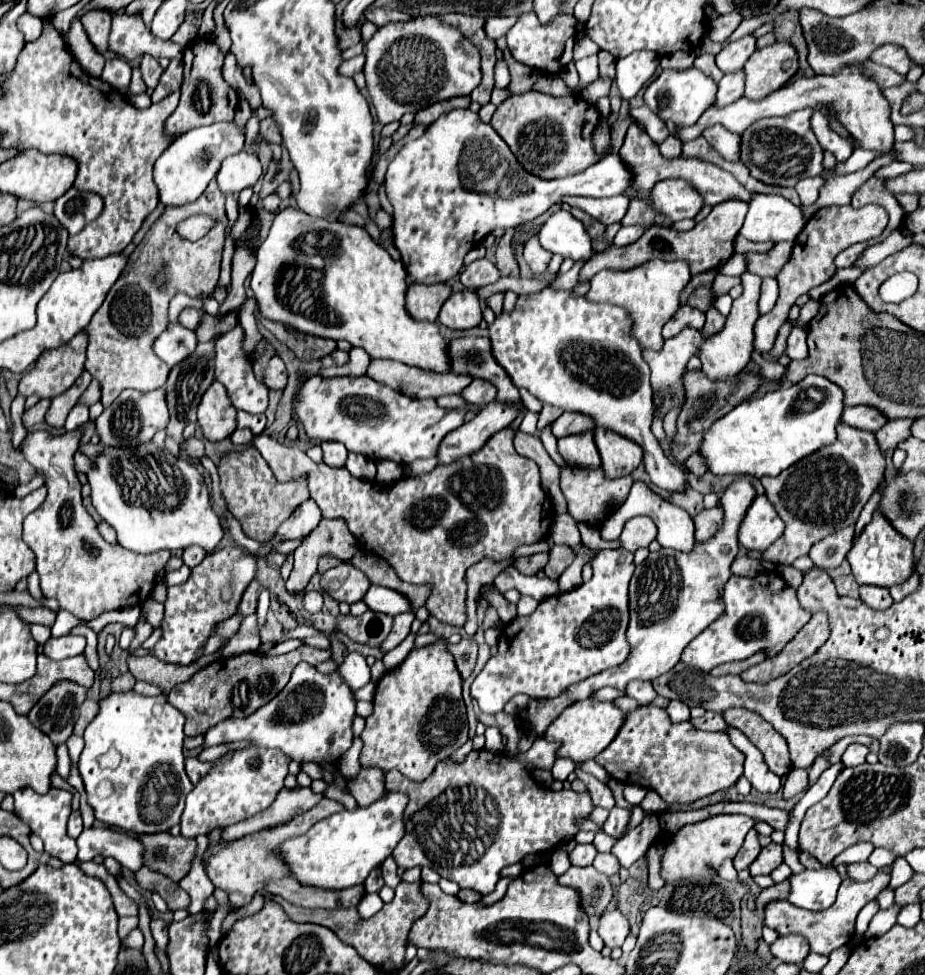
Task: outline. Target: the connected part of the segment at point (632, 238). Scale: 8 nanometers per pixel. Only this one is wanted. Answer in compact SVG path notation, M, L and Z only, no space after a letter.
M634 224L634 226L624 226L624 228L620 228L618 234L614 236L614 244L616 244L616 246L628 246L628 244L636 242L646 230L648 230L648 226L638 226L638 224Z

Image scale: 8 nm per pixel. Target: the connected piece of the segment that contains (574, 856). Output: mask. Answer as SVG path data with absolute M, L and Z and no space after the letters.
M578 844L568 854L572 866L590 866L594 862L594 856L596 856L596 848L592 844Z

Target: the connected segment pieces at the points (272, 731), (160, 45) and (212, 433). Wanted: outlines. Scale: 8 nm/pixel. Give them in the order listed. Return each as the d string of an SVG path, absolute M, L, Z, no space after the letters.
M302 662L294 668L286 688L244 720L224 720L206 732L206 748L224 742L252 740L262 748L280 748L292 760L326 760L338 762L352 746L352 720L356 716L356 698L348 684L336 672L322 674L314 666Z
M114 14L112 16L112 32L108 38L108 52L116 56L124 56L126 60L134 60L138 56L150 54L158 58L180 58L182 56L180 44L168 44L166 40L154 38L146 32L146 26L140 16L128 14Z
M216 380L202 396L198 406L198 424L204 438L210 442L222 442L236 430L236 408L230 404L226 388Z

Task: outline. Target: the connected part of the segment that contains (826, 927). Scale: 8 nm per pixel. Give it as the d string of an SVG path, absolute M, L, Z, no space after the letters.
M878 870L876 876L868 882L856 882L850 878L844 878L838 890L838 898L836 902L824 910L824 912L808 912L808 910L800 910L792 904L788 904L786 900L772 900L770 904L766 904L764 908L764 924L772 930L776 930L778 934L802 934L808 938L810 942L810 950L816 954L830 954L832 950L844 946L850 942L850 938L854 936L854 922L858 912L878 896L880 890L884 890L890 882L890 874L884 870Z

